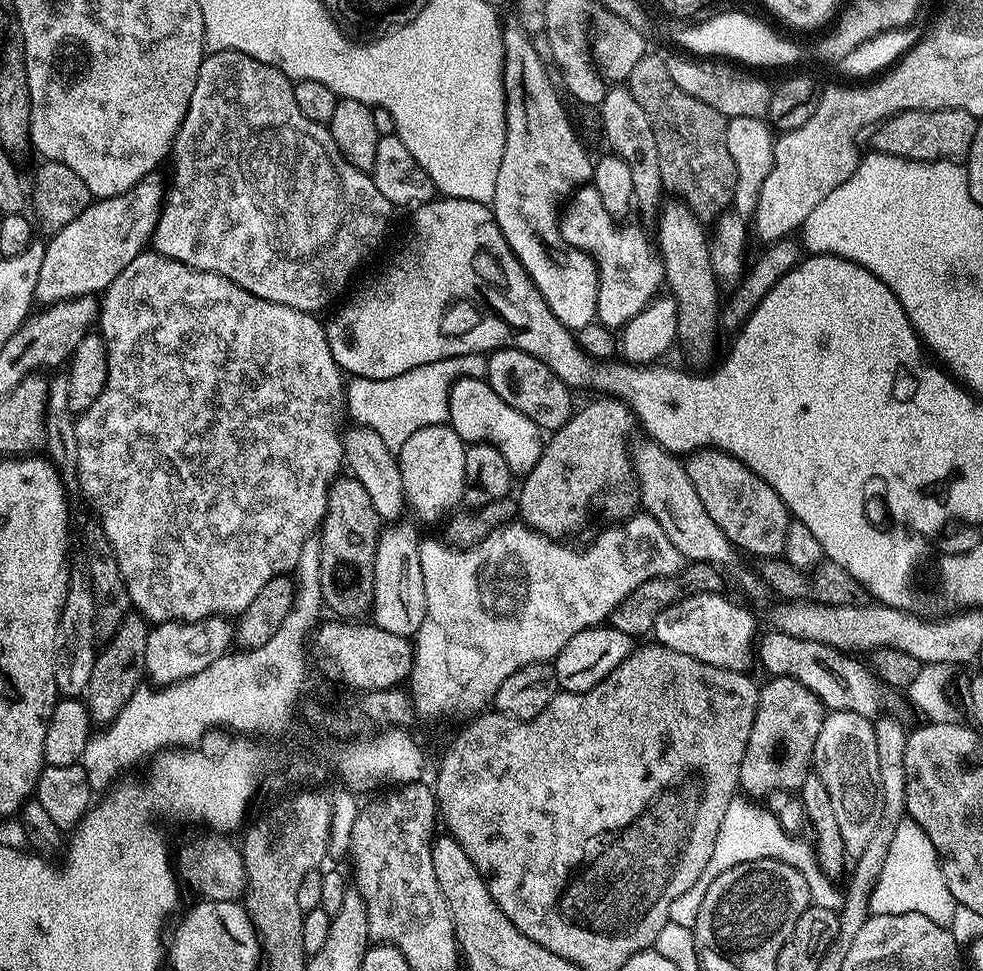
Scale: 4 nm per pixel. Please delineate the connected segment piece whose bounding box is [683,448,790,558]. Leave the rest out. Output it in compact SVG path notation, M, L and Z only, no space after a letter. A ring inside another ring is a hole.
M718 448L691 453L683 466L686 474L690 474L690 482L694 482L698 498L702 498L702 506L706 506L706 514L714 518L718 530L726 534L733 546L741 553L749 552L759 558L783 557L790 513L765 480L755 476L738 458Z

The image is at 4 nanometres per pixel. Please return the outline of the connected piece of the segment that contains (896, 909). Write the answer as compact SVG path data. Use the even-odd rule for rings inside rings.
M901 820L898 830L894 830L894 842L890 842L886 866L882 866L878 882L872 888L868 910L873 916L913 912L930 918L930 922L945 926L951 925L951 920L958 913L957 902L950 894L950 886L946 886L946 878L940 869L940 859L936 857L934 846L930 838L926 838L922 826L913 820Z

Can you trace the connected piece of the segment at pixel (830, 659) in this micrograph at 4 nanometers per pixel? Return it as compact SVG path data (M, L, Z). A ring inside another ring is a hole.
M777 630L769 631L758 640L758 664L768 671L769 677L789 676L802 682L806 690L822 701L825 709L834 712L853 712L872 718L881 711L881 685L865 665L863 668L852 658L853 655L822 642L803 640Z

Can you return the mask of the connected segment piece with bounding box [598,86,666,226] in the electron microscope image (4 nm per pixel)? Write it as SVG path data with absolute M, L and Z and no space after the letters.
M612 86L609 87L604 101L599 104L598 112L600 124L604 127L604 136L612 147L609 149L615 156L622 158L626 166L630 166L630 175L634 181L632 203L635 211L640 211L639 219L645 225L655 225L662 207L660 195L665 195L666 189L662 182L662 166L658 166L658 142L654 142L654 126L650 126L646 110L638 106L638 98L634 98L627 86Z

